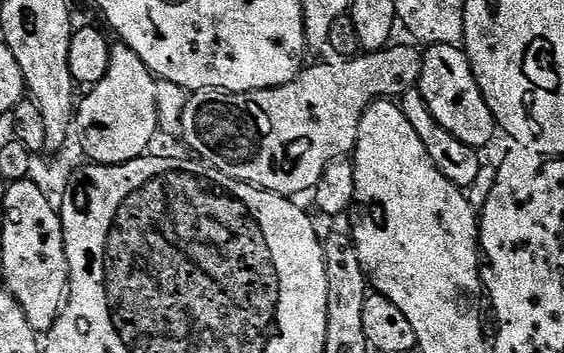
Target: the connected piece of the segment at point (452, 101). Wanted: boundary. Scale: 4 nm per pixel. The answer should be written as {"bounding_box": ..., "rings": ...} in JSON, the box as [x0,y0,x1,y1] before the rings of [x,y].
{"bounding_box":[416,44,497,149],"rings":[[[429,44],[422,51],[421,75],[416,87],[428,112],[447,132],[467,147],[483,149],[497,135],[492,110],[474,77],[467,52],[461,46]]]}

